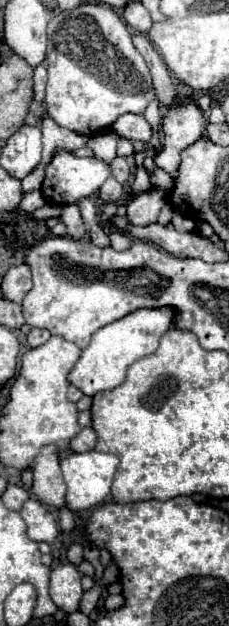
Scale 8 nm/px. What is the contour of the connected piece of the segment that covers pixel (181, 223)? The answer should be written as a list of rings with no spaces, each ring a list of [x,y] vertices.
[[[174,213],[174,217],[172,217],[172,225],[174,225],[174,229],[180,231],[180,233],[196,231],[196,221],[192,221],[192,219],[184,219],[184,217],[178,215],[178,213]]]

